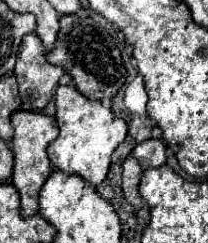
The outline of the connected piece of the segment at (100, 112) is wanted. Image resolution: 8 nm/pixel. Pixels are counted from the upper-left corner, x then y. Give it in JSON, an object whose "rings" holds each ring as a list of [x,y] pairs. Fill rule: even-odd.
{"rings":[[[58,86],[56,90],[56,122],[60,134],[48,146],[52,166],[56,170],[64,170],[66,174],[78,174],[92,186],[98,186],[108,176],[114,148],[126,138],[126,122],[114,116],[102,102],[88,100],[72,86]]]}

